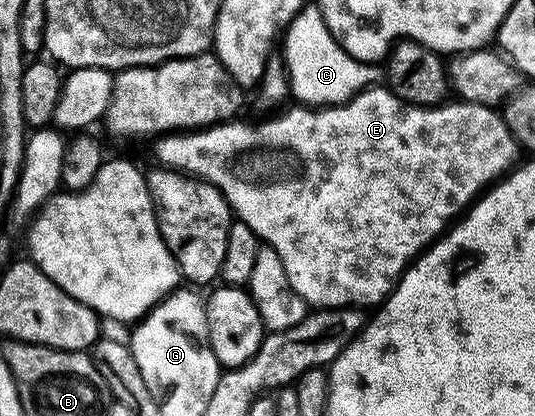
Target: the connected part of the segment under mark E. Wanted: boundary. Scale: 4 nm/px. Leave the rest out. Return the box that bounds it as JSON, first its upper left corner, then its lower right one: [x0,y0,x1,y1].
[215,84,519,308]

